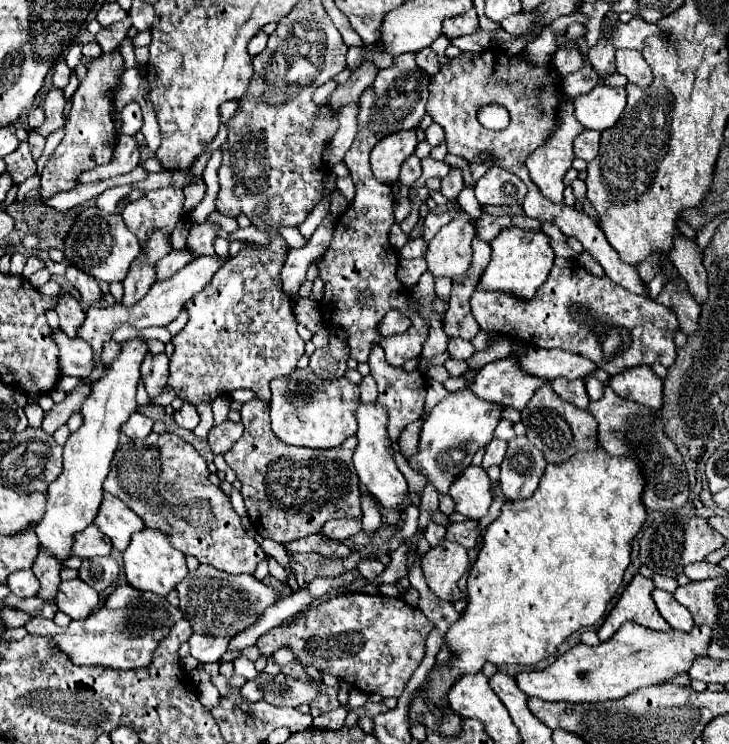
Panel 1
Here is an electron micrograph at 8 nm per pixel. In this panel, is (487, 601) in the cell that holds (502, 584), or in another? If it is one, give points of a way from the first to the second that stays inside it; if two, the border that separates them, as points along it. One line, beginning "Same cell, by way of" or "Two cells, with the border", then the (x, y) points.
Same cell, by way of (493, 595)

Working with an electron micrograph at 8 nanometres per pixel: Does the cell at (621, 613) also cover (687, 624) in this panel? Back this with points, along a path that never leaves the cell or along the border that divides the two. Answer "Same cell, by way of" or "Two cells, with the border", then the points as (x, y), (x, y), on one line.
Two cells, with the border (656, 589), (652, 593), (653, 600), (661, 616), (671, 625), (672, 629)

